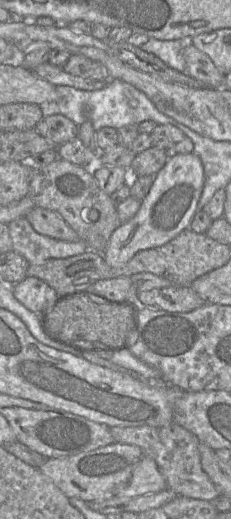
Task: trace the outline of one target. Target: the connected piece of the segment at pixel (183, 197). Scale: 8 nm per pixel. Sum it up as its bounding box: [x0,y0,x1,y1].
[103,153,205,266]

